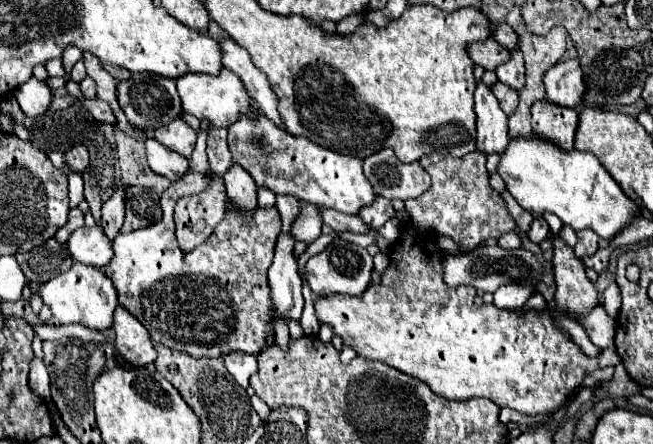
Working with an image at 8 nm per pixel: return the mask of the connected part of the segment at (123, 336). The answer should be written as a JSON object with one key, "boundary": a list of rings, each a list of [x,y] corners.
{"boundary":[[[121,305],[115,309],[113,331],[115,331],[115,347],[127,363],[141,367],[155,361],[157,353],[153,349],[149,331],[139,321],[135,321],[135,317]]]}

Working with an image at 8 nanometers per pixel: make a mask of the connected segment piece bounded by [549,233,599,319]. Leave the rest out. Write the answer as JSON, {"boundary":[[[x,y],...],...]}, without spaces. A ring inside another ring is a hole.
{"boundary":[[[549,233],[553,243],[553,277],[555,277],[555,303],[561,313],[575,319],[575,313],[587,313],[591,305],[599,303],[593,283],[585,275],[585,265],[573,249],[559,237]]]}

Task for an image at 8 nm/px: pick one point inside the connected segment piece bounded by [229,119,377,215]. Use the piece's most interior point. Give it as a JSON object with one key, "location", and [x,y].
{"location":[285,164]}

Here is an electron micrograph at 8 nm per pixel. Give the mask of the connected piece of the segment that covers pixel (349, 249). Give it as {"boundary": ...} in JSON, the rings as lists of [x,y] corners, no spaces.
{"boundary":[[[335,239],[327,249],[313,255],[305,265],[305,277],[313,293],[323,297],[335,295],[335,293],[361,295],[371,283],[371,273],[373,273],[373,257],[367,253],[367,249],[343,239]]]}

